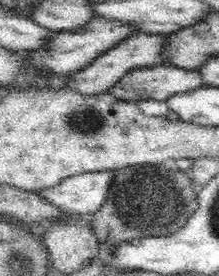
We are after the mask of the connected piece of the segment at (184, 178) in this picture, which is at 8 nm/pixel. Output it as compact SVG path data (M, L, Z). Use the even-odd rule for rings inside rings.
M162 164L154 167L129 166L114 170L115 179L111 184L106 202L90 217L91 234L95 236L97 244L105 243L111 253L125 242L137 238L152 238L171 235L179 231L184 223L195 211L197 198L192 189L192 181L188 172L168 170Z

